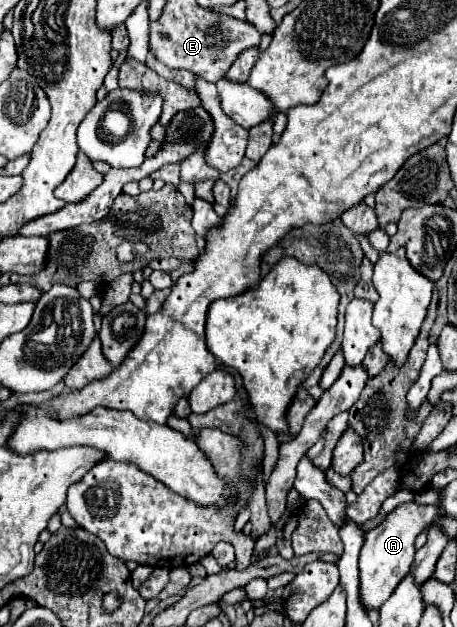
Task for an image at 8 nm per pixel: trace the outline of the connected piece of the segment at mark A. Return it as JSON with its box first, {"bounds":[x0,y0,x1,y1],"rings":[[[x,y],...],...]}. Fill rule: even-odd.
{"bounds":[358,503,440,611],"rings":[[[406,503],[404,507],[398,507],[398,511],[388,515],[376,531],[368,531],[364,535],[364,545],[360,549],[358,557],[358,569],[360,569],[360,603],[366,611],[382,607],[382,603],[392,595],[392,591],[398,587],[398,583],[410,573],[410,565],[414,559],[414,539],[418,533],[428,527],[434,517],[440,513],[436,505],[418,505],[418,503]]]}

